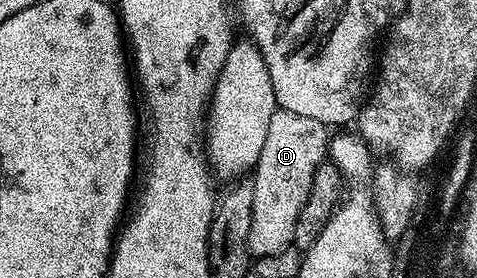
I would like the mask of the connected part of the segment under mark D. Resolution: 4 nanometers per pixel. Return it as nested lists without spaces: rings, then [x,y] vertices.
[[[278,107],[277,112],[271,114],[263,154],[259,154],[252,177],[255,206],[251,206],[249,251],[254,257],[279,254],[293,244],[295,222],[311,194],[317,167],[327,160],[327,149],[331,144],[329,132],[323,122],[315,122],[315,118],[303,114],[291,114],[286,108]]]

